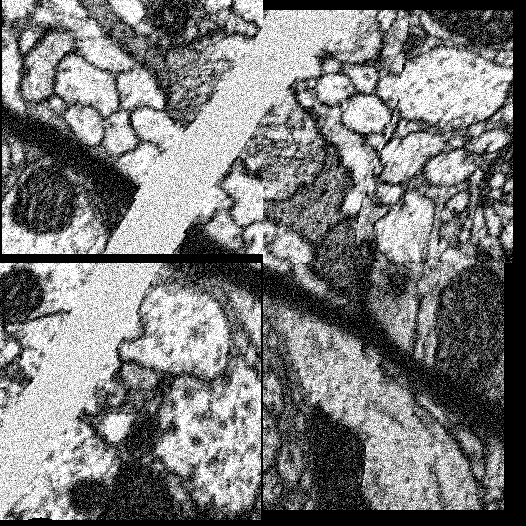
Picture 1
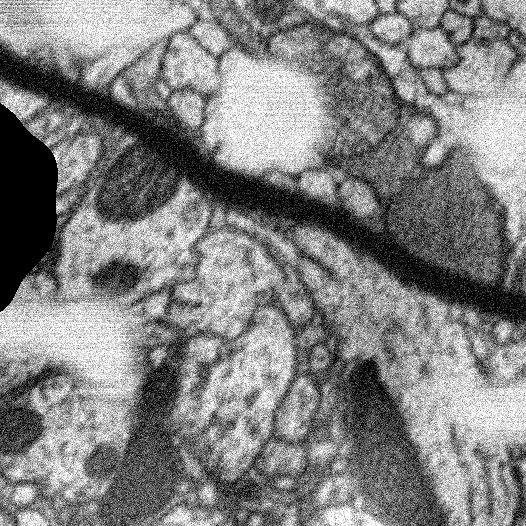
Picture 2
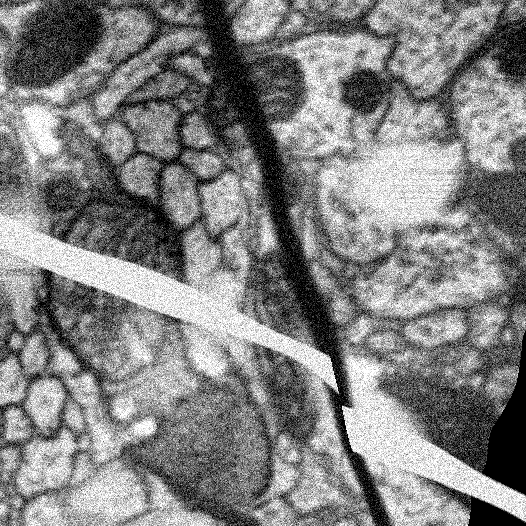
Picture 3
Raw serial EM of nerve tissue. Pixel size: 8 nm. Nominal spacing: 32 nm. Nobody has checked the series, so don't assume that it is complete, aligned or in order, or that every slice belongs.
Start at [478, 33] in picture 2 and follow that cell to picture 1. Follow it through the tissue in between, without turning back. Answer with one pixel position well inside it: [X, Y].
[406, 127]

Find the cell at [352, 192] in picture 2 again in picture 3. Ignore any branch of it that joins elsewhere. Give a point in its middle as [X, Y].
[207, 358]

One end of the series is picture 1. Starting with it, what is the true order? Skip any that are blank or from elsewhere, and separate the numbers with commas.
1, 3, 2

